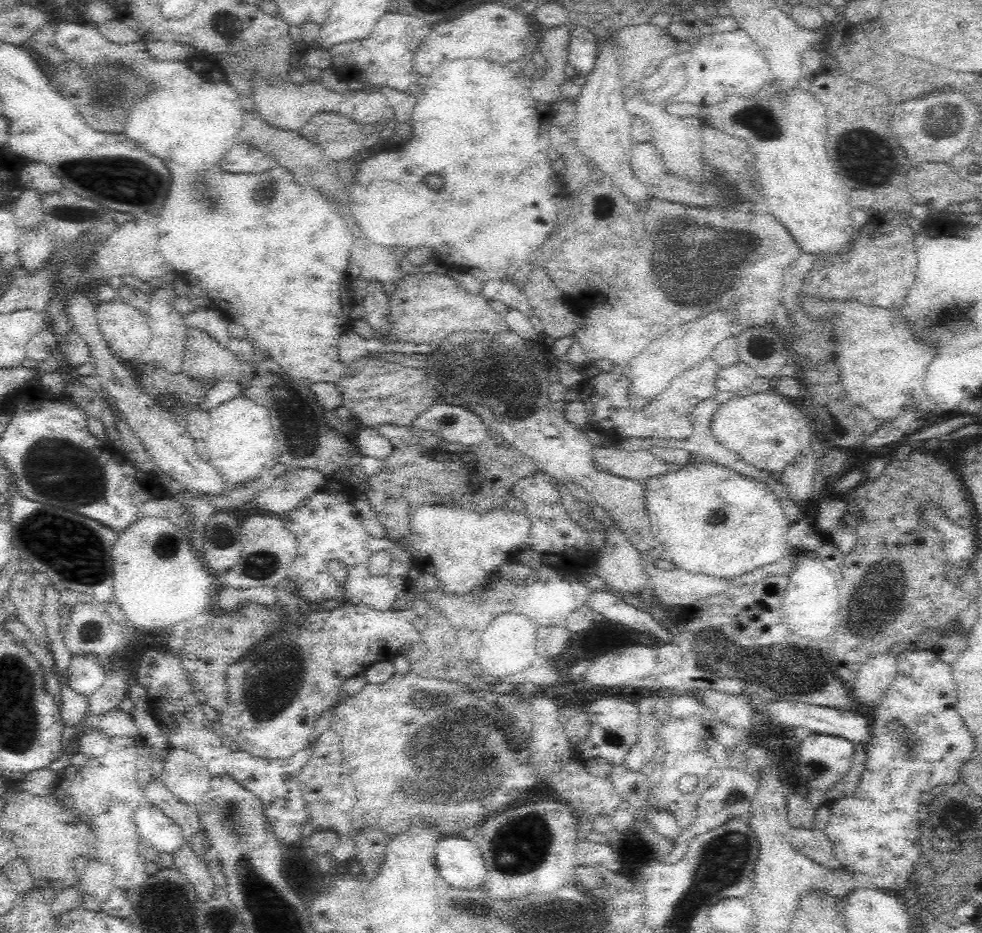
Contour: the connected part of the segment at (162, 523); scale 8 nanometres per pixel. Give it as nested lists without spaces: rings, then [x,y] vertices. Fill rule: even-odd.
[[[148,517],[137,520],[128,530],[124,530],[115,542],[112,553],[114,602],[120,607],[130,627],[146,630],[170,629],[170,626],[188,620],[196,614],[206,612],[215,606],[219,587],[216,577],[204,568],[198,554],[192,549],[188,528],[180,528],[171,520]]]

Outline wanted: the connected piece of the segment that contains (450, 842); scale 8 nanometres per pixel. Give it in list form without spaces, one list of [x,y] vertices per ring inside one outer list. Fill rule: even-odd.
[[[462,838],[442,840],[435,851],[436,870],[452,887],[472,891],[486,880],[487,868],[474,842]]]

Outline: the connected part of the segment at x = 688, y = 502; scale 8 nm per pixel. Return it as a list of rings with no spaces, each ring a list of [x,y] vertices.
[[[710,461],[688,463],[677,468],[676,472],[646,479],[644,501],[652,534],[664,546],[674,565],[688,573],[731,580],[761,566],[778,562],[788,554],[788,549],[791,549],[788,542],[791,522],[780,505],[780,499],[768,485],[758,480],[750,480]]]

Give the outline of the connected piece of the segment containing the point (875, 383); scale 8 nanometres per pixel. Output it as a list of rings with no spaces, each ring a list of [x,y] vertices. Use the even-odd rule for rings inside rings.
[[[801,292],[798,294],[797,302],[804,307],[810,319],[830,320],[835,352],[833,360],[836,358],[838,364],[835,365],[840,366],[838,379],[851,406],[858,409],[863,417],[883,423],[894,420],[910,404],[922,406],[922,410],[926,406],[926,412],[934,408],[934,402],[926,396],[922,382],[928,364],[936,356],[936,348],[932,344],[920,342],[912,332],[912,326],[908,328],[908,324],[904,324],[904,316],[886,308],[864,306],[854,300],[822,302],[815,296],[807,296]]]

